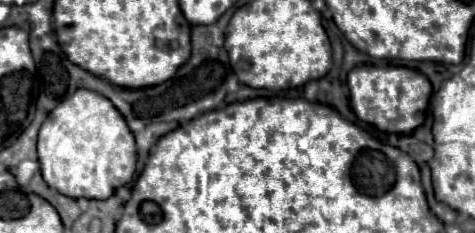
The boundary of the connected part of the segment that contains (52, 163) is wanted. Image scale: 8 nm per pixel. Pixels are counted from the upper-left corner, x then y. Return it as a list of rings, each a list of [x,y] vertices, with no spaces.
[[[80,88],[62,100],[44,120],[38,134],[38,162],[46,184],[70,198],[106,200],[118,186],[132,180],[136,144],[114,104],[98,92]]]

